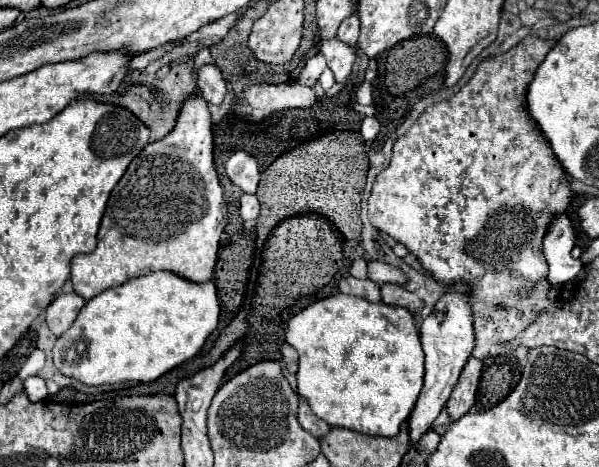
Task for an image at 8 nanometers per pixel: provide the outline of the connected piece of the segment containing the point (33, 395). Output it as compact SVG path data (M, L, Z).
M27 378L23 382L23 386L25 386L25 392L29 394L29 398L33 402L39 402L39 400L45 400L47 398L47 384L41 378Z

